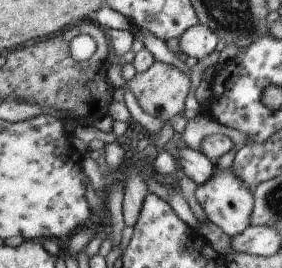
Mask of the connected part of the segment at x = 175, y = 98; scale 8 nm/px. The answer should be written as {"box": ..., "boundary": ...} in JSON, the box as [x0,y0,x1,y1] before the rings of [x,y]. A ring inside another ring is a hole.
{"box":[123,61,189,125],"boundary":[[[160,61],[153,64],[145,72],[136,73],[133,78],[123,84],[133,94],[139,108],[146,114],[159,120],[159,125],[165,123],[176,114],[182,114],[185,96],[189,94],[189,76],[183,74],[177,67]]]}

